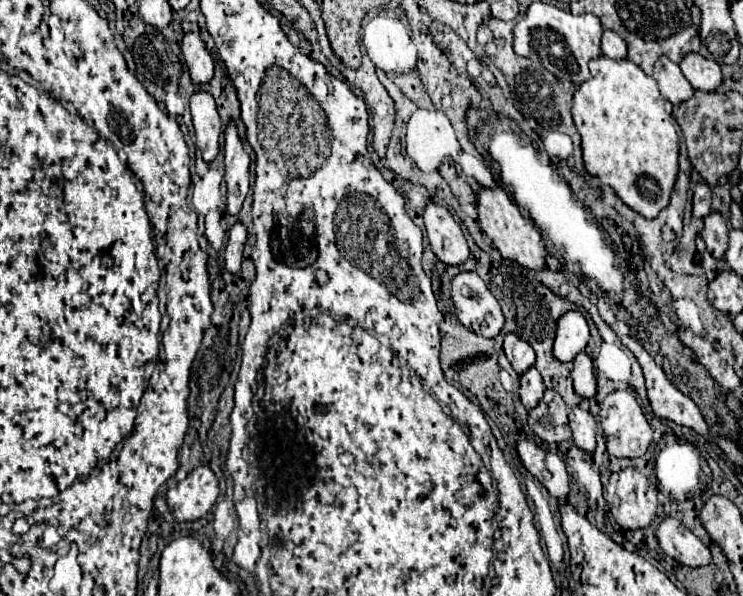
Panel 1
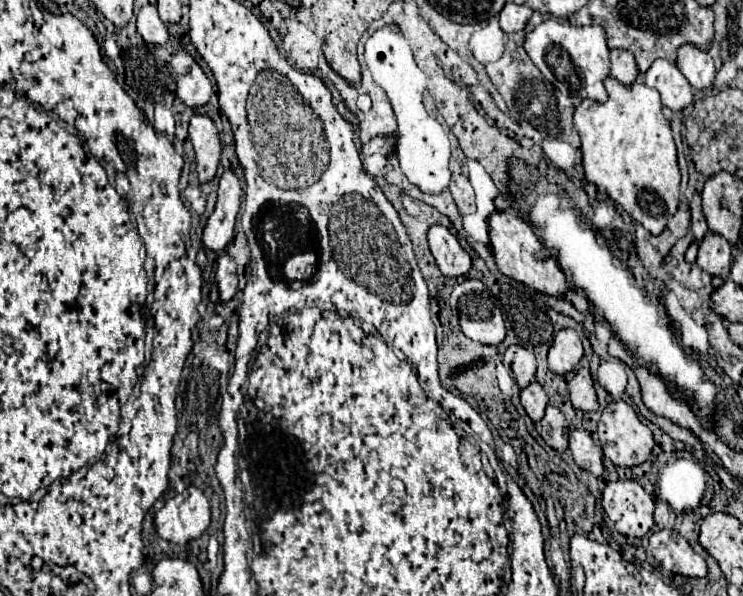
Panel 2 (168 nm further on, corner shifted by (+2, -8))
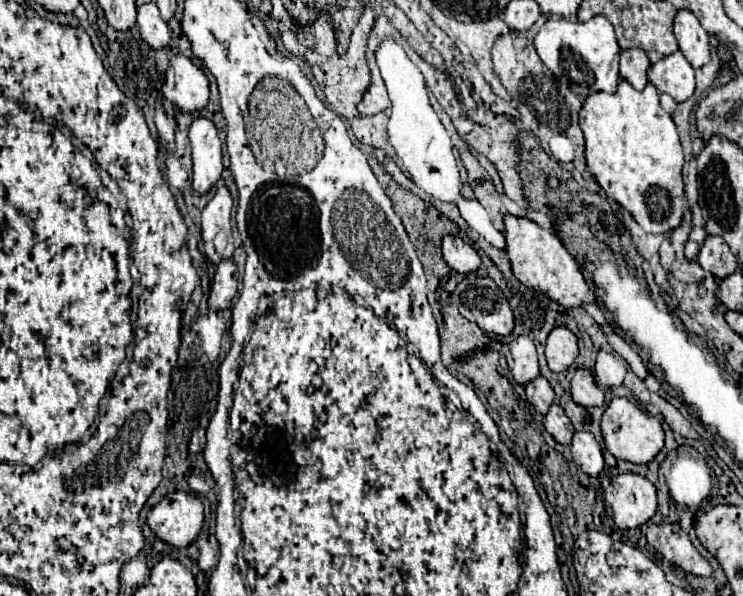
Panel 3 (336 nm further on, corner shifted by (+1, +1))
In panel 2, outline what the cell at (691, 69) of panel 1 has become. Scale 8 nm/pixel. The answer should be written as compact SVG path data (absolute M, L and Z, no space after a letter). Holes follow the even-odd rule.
M683 45L677 51L677 67L685 75L685 79L691 83L691 87L703 91L713 85L715 81L715 65L709 53L699 51L693 45Z

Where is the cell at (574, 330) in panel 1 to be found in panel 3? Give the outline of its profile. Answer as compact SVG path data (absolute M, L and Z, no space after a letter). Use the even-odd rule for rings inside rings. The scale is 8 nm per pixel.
M558 326L548 334L546 340L546 360L552 372L564 372L578 356L576 336L566 328Z

